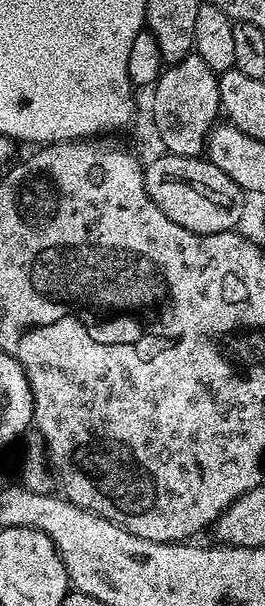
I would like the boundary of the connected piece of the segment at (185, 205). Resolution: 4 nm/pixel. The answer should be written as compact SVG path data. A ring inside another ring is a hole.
M167 153L146 166L143 175L143 186L153 203L181 227L194 233L229 233L243 217L243 188L221 167L212 161L198 157L178 157Z

